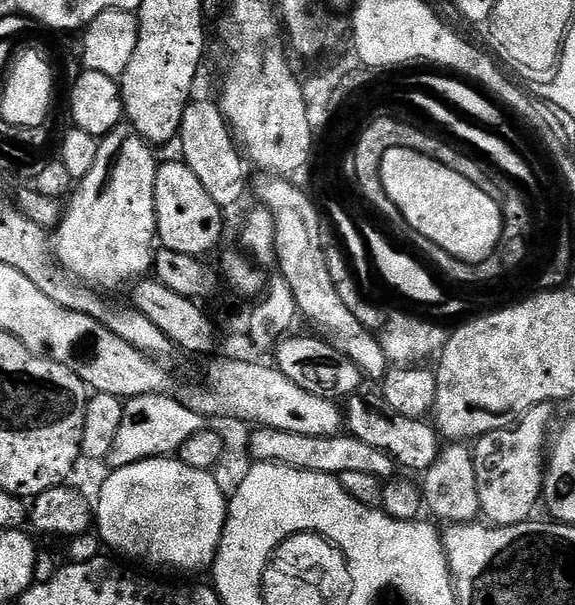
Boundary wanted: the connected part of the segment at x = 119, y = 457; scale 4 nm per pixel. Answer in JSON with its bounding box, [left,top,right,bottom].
[105,395,205,468]

